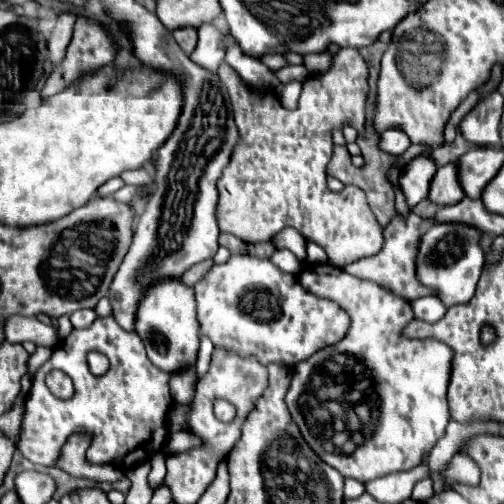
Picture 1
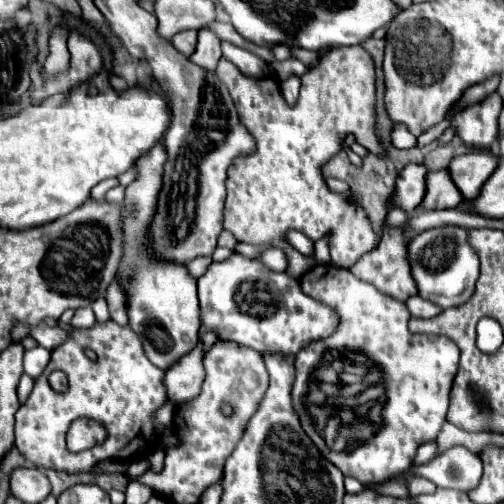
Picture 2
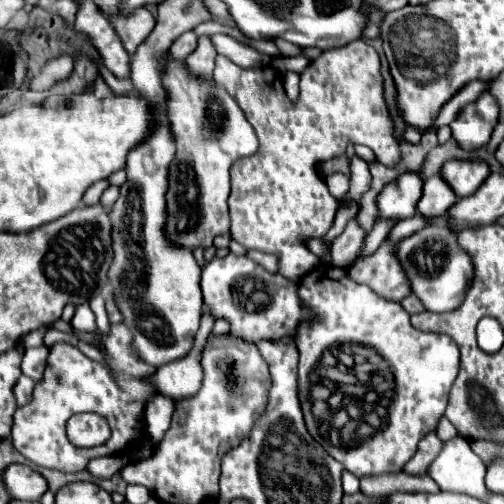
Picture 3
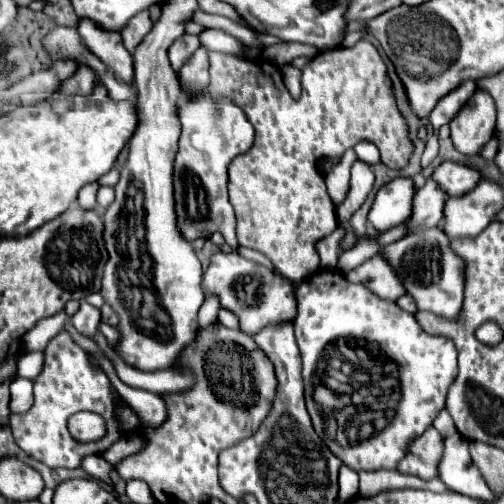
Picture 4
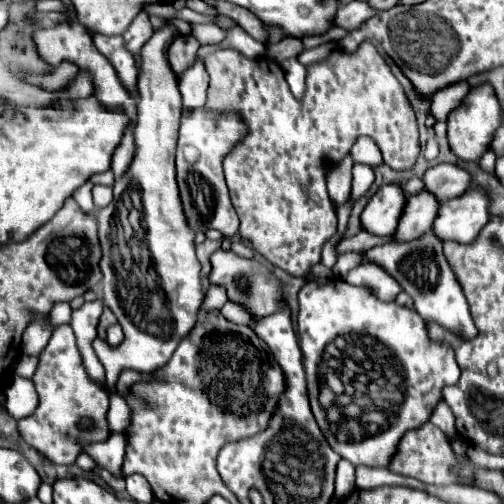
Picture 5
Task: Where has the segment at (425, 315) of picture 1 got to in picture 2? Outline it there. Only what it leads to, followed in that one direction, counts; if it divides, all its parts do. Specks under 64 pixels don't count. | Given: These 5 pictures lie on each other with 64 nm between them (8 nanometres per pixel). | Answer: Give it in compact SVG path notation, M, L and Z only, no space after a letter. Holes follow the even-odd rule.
M412 296L406 306L410 308L410 314L412 316L418 316L418 318L430 318L430 316L436 316L440 312L440 308L436 308L434 304L422 300L420 296Z

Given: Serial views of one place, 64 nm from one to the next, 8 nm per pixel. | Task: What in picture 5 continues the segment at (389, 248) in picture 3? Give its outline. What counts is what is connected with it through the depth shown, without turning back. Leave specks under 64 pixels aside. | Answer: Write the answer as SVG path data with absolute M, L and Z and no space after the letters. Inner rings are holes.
M362 262L360 266L352 268L352 270L348 272L346 282L352 284L352 286L370 288L370 290L372 290L380 300L384 300L384 302L394 300L394 298L402 292L400 284L398 284L392 276L388 276L380 266L370 264L370 262Z

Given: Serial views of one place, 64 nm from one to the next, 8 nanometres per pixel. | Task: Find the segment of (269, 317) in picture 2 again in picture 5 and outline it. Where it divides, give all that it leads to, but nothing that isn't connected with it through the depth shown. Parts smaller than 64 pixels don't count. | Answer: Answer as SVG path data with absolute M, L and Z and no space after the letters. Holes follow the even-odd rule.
M222 248L212 254L210 262L212 262L212 272L208 276L210 282L226 286L228 298L234 300L234 302L244 304L254 314L254 318L268 316L268 314L276 312L276 308L280 308L280 304L282 304L280 300L284 298L282 290L280 290L280 282L260 262L242 258L242 256L234 254L232 250L222 250Z

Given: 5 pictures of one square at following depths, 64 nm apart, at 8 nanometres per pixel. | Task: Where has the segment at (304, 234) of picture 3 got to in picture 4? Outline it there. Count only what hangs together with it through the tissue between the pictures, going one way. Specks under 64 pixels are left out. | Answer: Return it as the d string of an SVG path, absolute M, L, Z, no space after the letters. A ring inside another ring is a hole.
M360 40L352 48L340 46L320 54L302 68L302 95L294 100L282 82L278 66L272 68L270 62L258 62L256 66L256 62L234 54L208 52L210 96L216 96L216 100L230 98L244 110L248 122L256 130L252 150L236 156L236 160L228 166L230 204L234 206L238 218L238 244L262 252L274 264L276 272L292 282L300 282L304 276L312 276L312 272L320 268L316 244L324 236L332 234L338 224L336 206L326 192L324 172L320 166L324 166L328 158L342 158L342 154L360 140L372 140L380 150L382 162L394 170L408 166L414 152L406 118L396 106L394 86L378 50L368 40Z

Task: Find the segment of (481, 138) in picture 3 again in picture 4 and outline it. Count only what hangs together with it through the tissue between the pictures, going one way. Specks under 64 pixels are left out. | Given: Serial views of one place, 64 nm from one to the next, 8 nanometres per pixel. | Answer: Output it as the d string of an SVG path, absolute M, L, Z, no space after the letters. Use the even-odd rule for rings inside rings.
M476 90L468 102L452 118L450 138L460 154L476 156L494 136L496 104L486 90Z

